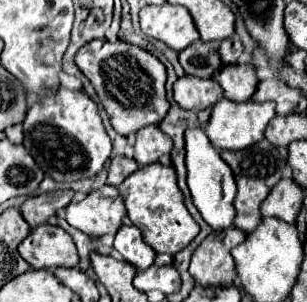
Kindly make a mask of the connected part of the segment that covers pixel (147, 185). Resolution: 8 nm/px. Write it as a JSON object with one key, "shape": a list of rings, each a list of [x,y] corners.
{"shape":[[[159,162],[147,164],[133,172],[123,184],[119,186],[121,198],[127,206],[129,220],[141,230],[143,240],[157,252],[157,254],[177,254],[183,250],[197,234],[199,224],[193,220],[189,210],[183,204],[183,194],[177,186],[177,174],[173,166],[163,166]]]}

